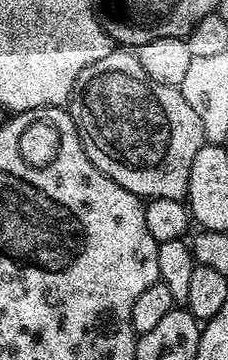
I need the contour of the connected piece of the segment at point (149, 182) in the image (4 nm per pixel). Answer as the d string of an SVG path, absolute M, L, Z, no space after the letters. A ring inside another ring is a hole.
M117 47L104 59L99 59L99 63L91 63L91 67L82 71L81 80L75 83L67 108L73 116L79 139L85 144L87 159L91 159L103 175L115 179L119 187L142 199L162 197L186 200L185 192L189 186L195 151L207 143L203 123L199 120L199 114L187 104L187 99L183 99L180 88L155 83L145 76L136 52Z

